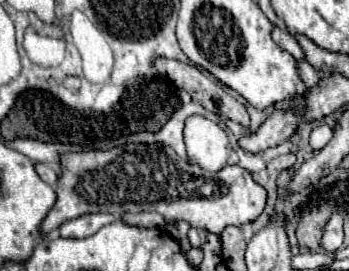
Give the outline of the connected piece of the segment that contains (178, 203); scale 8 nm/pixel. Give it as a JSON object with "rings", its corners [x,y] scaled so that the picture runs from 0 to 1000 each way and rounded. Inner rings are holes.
{"rings":[[[355,531],[315,554],[252,554],[252,561],[183,561],[172,568],[178,642],[160,679],[160,753],[126,804],[115,856],[126,871],[166,849],[183,819],[264,790],[309,782],[344,797],[355,782],[453,782],[493,812],[533,812],[562,849],[590,849],[602,863],[630,863],[648,834],[693,834],[734,812],[762,760],[762,701],[716,657],[716,635],[688,613],[642,613],[630,635],[607,642],[539,590],[521,590],[487,539],[470,531]]]}

